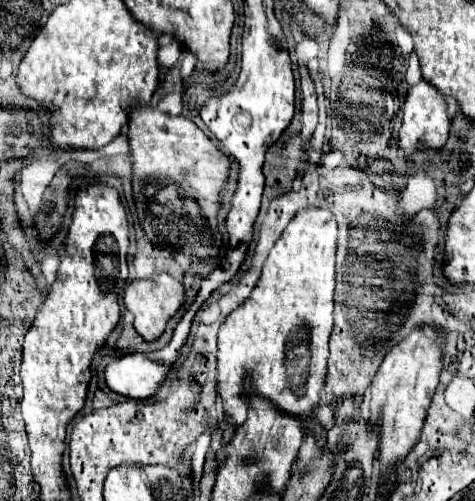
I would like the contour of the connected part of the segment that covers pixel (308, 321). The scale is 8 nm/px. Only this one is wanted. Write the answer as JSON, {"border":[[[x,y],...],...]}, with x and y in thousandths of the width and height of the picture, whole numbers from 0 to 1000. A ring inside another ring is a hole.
{"border":[[[648,413],[632,421],[598,457],[589,481],[573,493],[547,561],[535,573],[522,601],[514,601],[497,621],[488,621],[463,653],[459,665],[459,745],[455,776],[463,788],[472,832],[488,852],[505,852],[518,840],[522,804],[531,792],[564,796],[581,816],[606,824],[623,836],[657,836],[640,844],[644,864],[665,868],[665,888],[682,896],[686,856],[669,848],[665,816],[678,804],[678,776],[686,768],[686,721],[691,721],[691,673],[703,649],[703,513],[707,513],[707,437],[691,417]]]}

